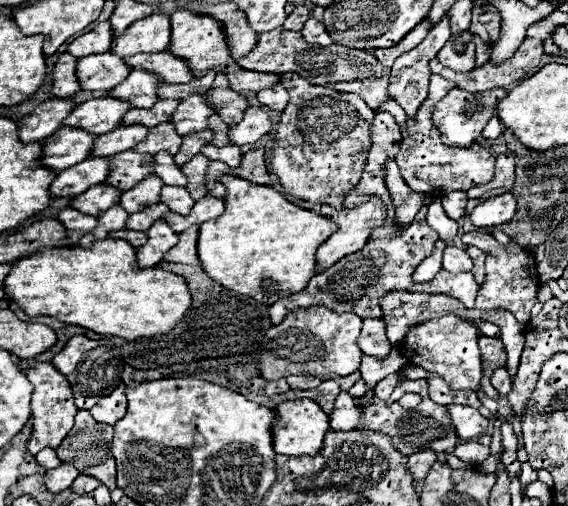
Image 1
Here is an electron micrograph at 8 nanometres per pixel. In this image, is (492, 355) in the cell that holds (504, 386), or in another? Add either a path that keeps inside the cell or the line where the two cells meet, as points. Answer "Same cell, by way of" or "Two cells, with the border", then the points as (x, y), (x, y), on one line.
Two cells, with the border (500, 395), (497, 392), (497, 390), (495, 390), (495, 387), (491, 384), (491, 378), (493, 372), (497, 370), (497, 368), (506, 367)

